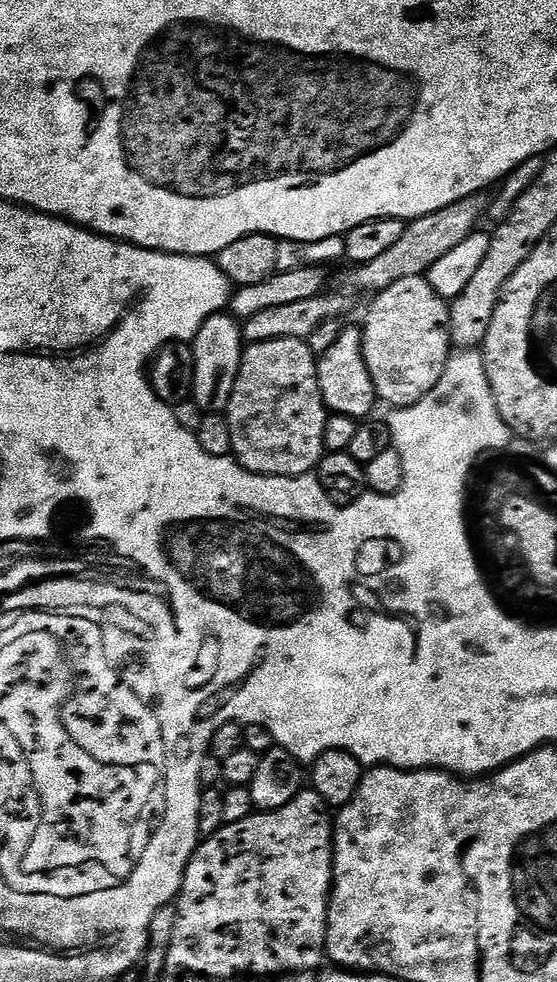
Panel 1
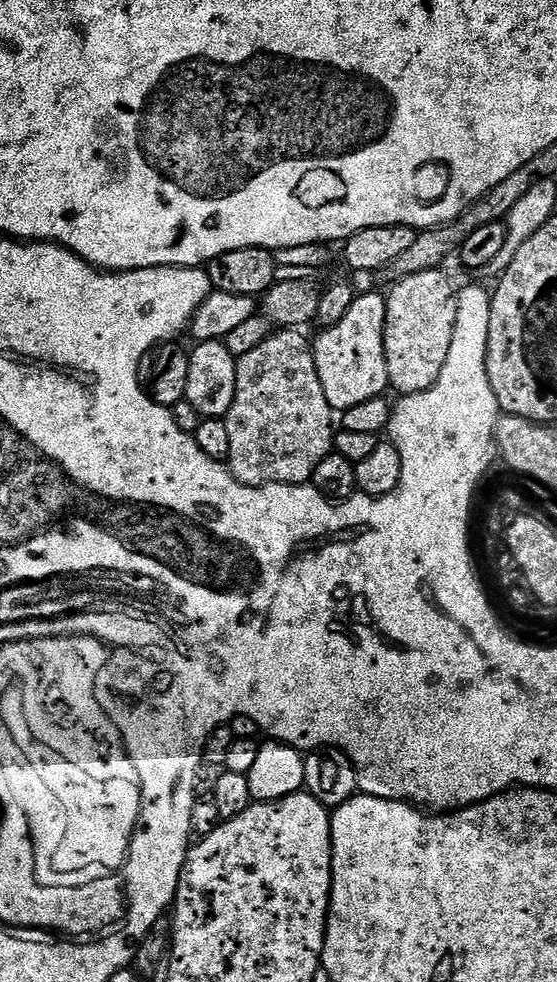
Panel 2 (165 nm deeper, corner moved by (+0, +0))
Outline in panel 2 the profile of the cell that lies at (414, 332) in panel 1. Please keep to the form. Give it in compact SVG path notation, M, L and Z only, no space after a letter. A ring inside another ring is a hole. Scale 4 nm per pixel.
M433 270L410 274L405 280L395 281L386 296L386 326L384 327L384 353L391 391L400 396L424 392L438 382L450 342L454 338L456 321L456 292L443 276Z

